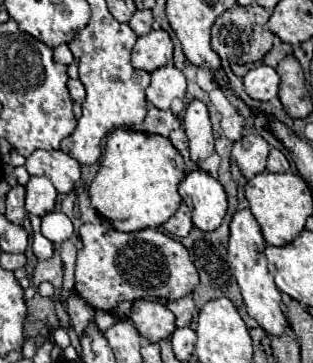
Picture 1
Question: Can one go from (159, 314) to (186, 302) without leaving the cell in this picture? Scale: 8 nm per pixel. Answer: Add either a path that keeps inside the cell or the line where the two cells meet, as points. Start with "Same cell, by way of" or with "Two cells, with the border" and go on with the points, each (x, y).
Two cells, with the border (163, 301), (163, 303), (166, 304), (167, 309), (169, 309), (169, 311), (171, 311), (171, 313), (173, 313), (173, 315), (175, 316), (176, 328)

